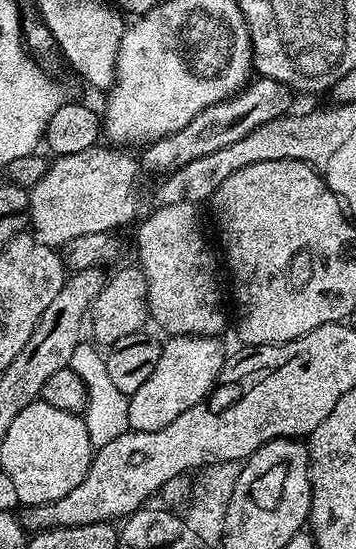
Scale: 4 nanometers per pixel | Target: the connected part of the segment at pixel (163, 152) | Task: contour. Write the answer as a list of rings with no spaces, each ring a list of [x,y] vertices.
[[[257,76],[255,80],[244,86],[233,97],[227,97],[222,103],[214,103],[206,107],[206,111],[198,111],[182,131],[174,131],[170,135],[149,141],[143,146],[144,154],[139,154],[138,164],[141,170],[159,175],[173,173],[178,167],[192,163],[194,159],[202,159],[202,155],[210,155],[213,151],[222,151],[222,147],[230,147],[230,143],[238,143],[238,139],[246,139],[250,131],[262,127],[262,123],[270,123],[274,119],[287,114],[293,107],[293,90],[287,89],[269,77]]]

